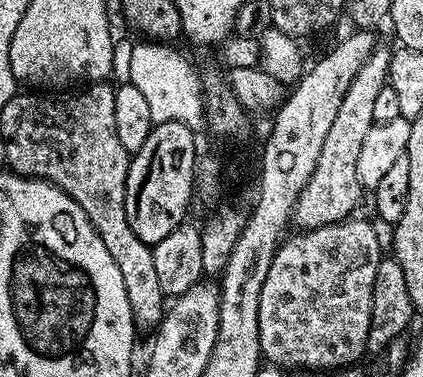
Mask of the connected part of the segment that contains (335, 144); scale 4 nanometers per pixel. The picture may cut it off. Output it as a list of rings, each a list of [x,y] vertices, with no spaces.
[[[378,45],[366,57],[366,63],[354,73],[354,79],[350,81],[346,95],[342,97],[342,105],[338,105],[338,113],[334,116],[330,133],[326,133],[326,142],[322,144],[322,153],[318,153],[318,165],[314,165],[314,173],[310,173],[310,181],[306,181],[306,187],[302,189],[292,210],[290,219],[295,226],[297,223],[297,228],[311,229],[321,227],[326,223],[337,223],[341,219],[351,216],[355,212],[352,210],[359,205],[362,188],[356,173],[356,158],[359,150],[362,149],[362,141],[373,124],[374,100],[378,97],[379,90],[383,89],[388,82],[388,66],[391,56],[392,51],[389,48],[386,49],[384,45]]]

